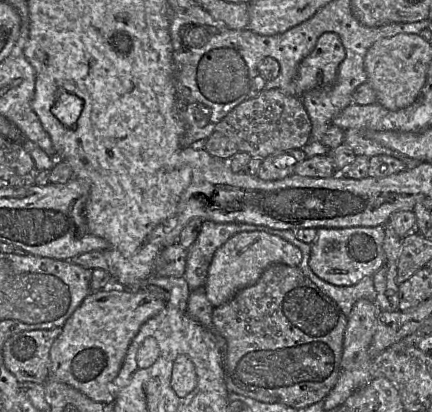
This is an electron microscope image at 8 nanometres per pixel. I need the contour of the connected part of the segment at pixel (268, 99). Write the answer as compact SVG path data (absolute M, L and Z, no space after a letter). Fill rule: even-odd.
M279 89L262 90L256 97L248 98L231 110L214 131L227 136L240 152L264 159L276 152L302 149L311 141L311 120L301 98Z

